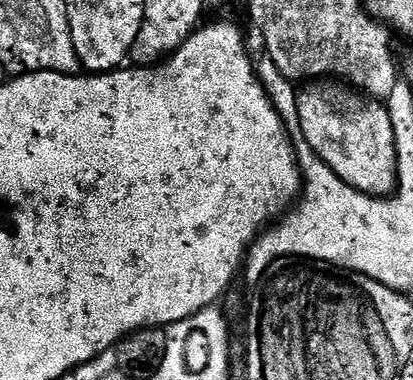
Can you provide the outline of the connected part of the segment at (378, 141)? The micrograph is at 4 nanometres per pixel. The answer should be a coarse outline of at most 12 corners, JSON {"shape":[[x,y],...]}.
{"shape":[[341,81],[297,92],[303,139],[343,182],[397,174],[389,107]]}

